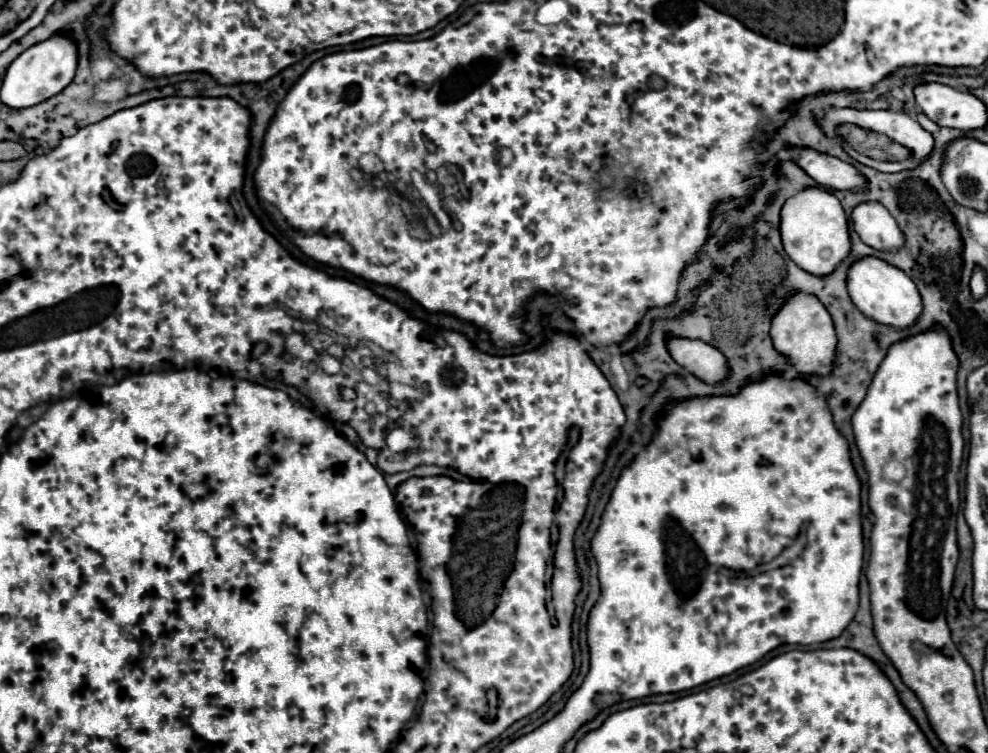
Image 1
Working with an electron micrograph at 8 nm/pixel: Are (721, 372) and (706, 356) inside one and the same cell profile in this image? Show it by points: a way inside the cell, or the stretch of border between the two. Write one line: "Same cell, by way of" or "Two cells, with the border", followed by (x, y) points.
Same cell, by way of (712, 365)

